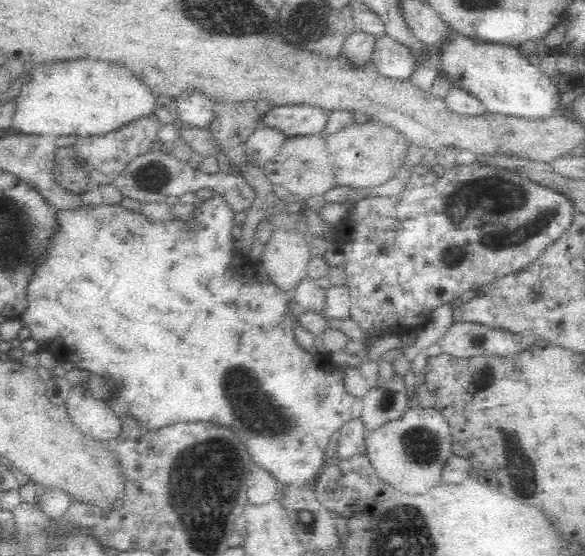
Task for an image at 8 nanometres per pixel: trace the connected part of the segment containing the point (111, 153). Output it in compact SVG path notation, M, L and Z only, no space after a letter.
M149 112L148 114L144 113L144 116L130 119L110 132L77 135L77 140L72 147L75 149L76 156L85 162L84 167L89 174L90 185L113 183L129 162L150 151L152 144L158 140L158 132L163 125L154 112Z

